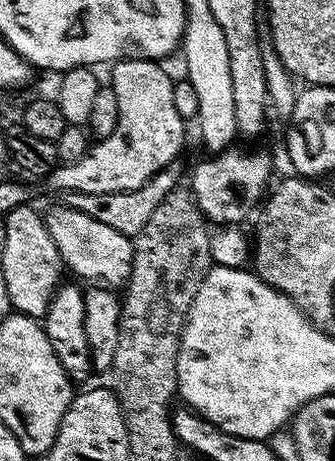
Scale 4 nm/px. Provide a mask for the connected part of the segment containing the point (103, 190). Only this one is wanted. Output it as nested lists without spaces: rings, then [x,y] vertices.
[[[117,60],[111,65],[112,80],[110,87],[118,97],[118,126],[114,134],[105,140],[96,140],[88,153],[73,164],[60,164],[46,177],[46,183],[52,188],[64,188],[65,193],[110,194],[111,192],[133,192],[154,178],[164,168],[175,165],[176,155],[184,144],[184,121],[174,107],[174,80],[168,77],[163,63],[155,60]]]

